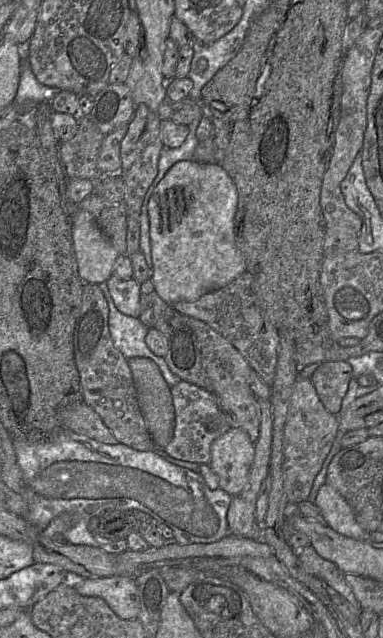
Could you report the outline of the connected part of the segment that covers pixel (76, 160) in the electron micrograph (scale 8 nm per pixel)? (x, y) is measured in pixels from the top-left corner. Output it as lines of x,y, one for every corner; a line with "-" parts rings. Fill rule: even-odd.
77,116
75,136
61,142
59,153
70,179
81,178
95,181
99,178
98,156
104,135
89,116

